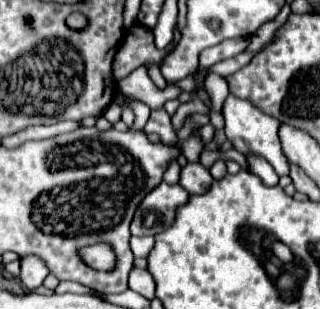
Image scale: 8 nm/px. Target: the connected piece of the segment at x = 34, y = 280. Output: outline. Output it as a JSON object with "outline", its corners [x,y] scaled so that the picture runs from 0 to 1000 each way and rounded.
{"outline":[[[72,832],[66,838],[66,909],[72,922],[103,942],[116,929],[128,929],[134,903],[153,890],[153,871],[141,864],[141,851],[122,832]]]}

